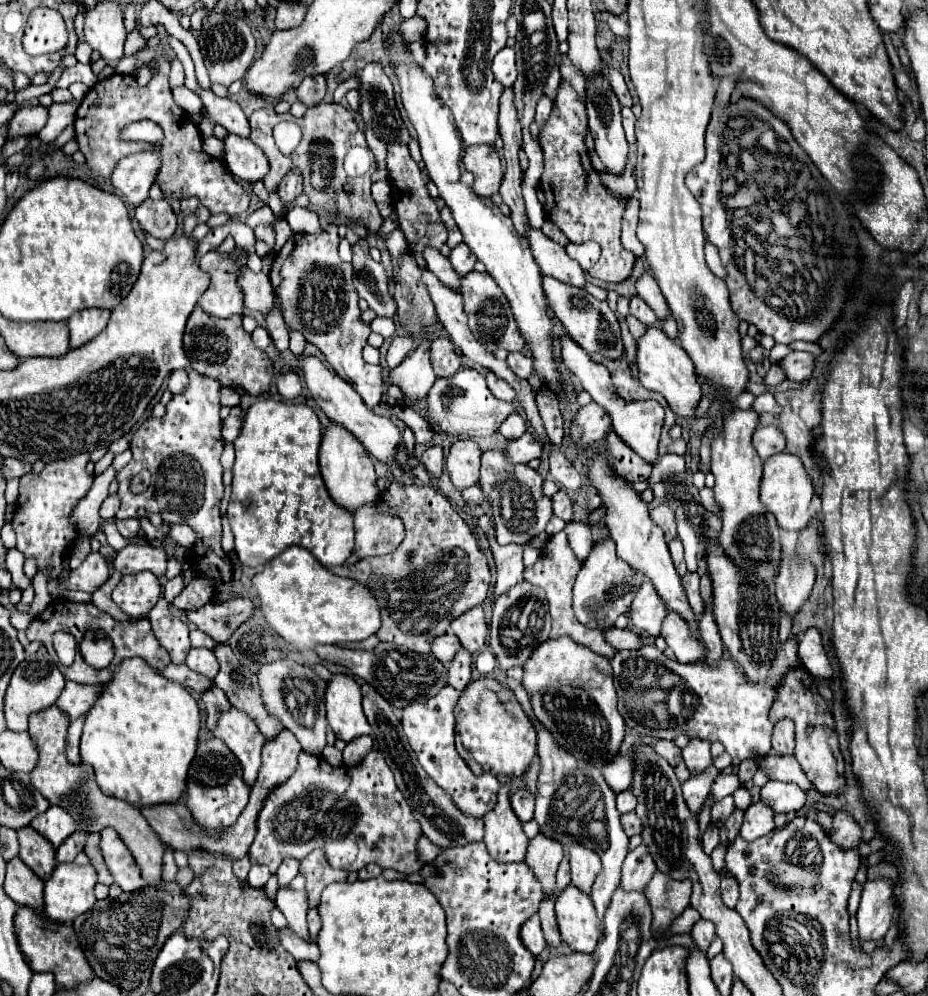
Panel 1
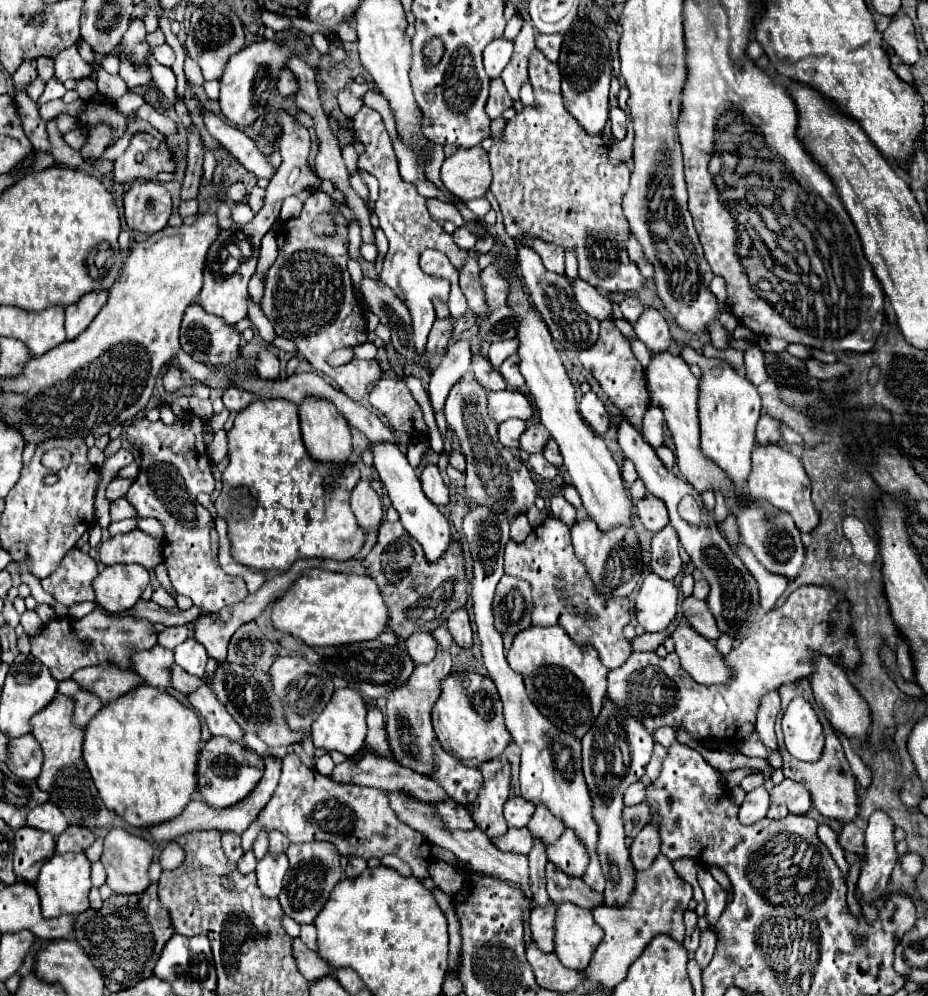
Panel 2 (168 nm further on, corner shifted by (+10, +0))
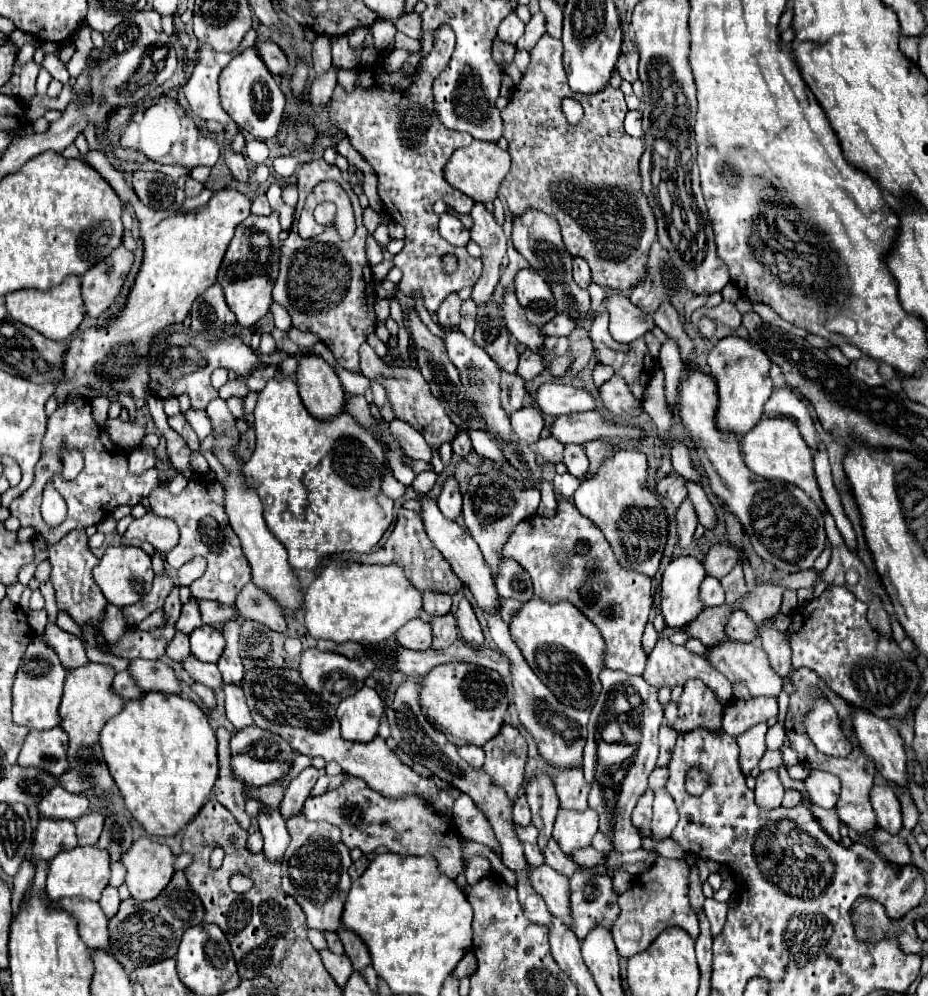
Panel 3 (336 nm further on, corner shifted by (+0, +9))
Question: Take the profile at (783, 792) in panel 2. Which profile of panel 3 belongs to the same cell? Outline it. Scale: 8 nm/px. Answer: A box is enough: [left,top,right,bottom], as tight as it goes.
[805,770,841,808]

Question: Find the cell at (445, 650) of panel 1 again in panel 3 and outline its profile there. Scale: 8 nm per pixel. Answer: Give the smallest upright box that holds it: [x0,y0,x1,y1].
[395,618,431,650]

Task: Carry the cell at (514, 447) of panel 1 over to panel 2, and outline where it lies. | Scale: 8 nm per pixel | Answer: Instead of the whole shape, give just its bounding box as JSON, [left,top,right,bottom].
[519,423,547,453]

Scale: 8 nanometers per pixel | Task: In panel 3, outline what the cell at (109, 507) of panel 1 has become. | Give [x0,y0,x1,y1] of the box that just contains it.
[129,448,155,474]

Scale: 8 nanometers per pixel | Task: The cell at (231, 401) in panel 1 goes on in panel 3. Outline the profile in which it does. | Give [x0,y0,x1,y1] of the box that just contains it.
[247,364,277,392]

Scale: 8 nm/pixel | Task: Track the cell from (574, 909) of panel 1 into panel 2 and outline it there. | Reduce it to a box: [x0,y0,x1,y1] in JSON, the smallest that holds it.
[555,903,603,969]

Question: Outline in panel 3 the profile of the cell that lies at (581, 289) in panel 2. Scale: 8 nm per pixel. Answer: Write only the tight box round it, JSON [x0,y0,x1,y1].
[605,296,655,344]

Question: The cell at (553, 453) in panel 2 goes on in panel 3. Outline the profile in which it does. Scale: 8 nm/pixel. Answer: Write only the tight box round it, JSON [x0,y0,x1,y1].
[563,444,589,478]

